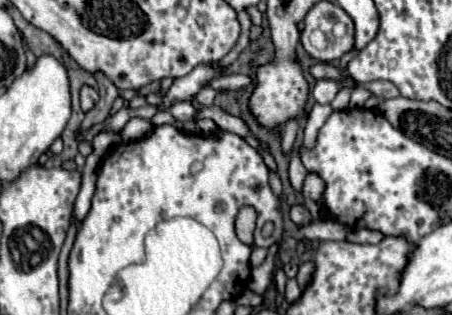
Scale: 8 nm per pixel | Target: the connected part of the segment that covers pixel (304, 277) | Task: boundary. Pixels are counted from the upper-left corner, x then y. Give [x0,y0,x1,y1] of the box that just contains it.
[296,261,314,291]

